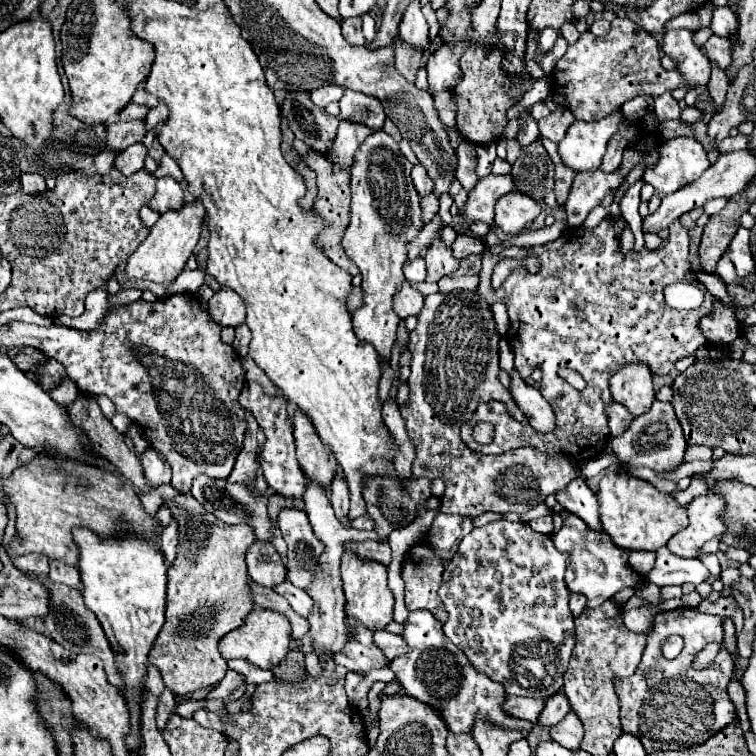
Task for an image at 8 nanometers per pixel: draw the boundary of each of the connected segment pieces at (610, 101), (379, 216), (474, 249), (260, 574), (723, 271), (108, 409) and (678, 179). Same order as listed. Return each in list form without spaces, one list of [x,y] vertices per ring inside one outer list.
[[[615,18],[611,22],[611,32],[605,38],[593,38],[593,34],[585,32],[581,38],[567,48],[565,56],[557,60],[557,66],[551,76],[551,88],[555,88],[555,94],[563,94],[565,106],[573,112],[575,120],[603,120],[613,112],[619,112],[621,106],[627,100],[633,100],[635,96],[647,94],[647,96],[661,96],[663,92],[673,92],[681,88],[681,78],[677,78],[675,70],[663,70],[661,68],[661,50],[657,40],[651,34],[645,34],[641,26],[627,18]]]
[[[383,130],[373,132],[357,148],[351,176],[351,222],[343,236],[347,256],[361,270],[363,306],[351,312],[353,332],[361,342],[375,346],[381,360],[391,358],[399,318],[393,312],[393,296],[403,282],[401,266],[407,260],[407,244],[423,228],[419,194],[411,180],[413,164],[399,152],[397,142]]]
[[[459,234],[457,240],[453,242],[451,250],[453,250],[455,258],[461,260],[461,258],[465,258],[465,256],[469,256],[469,254],[481,254],[481,250],[483,250],[483,242],[481,242],[479,238],[469,236],[469,234]]]
[[[253,542],[247,550],[245,562],[251,580],[261,586],[273,588],[275,584],[281,584],[285,580],[287,572],[281,562],[281,556],[269,542]]]
[[[727,254],[719,260],[719,264],[717,264],[717,274],[719,274],[727,284],[741,284],[741,282],[753,284],[753,280],[755,280],[755,276],[753,276],[753,278],[737,278],[737,274],[733,274],[733,266],[731,266]]]
[[[99,395],[95,398],[99,405],[99,408],[101,408],[101,412],[103,412],[103,416],[111,420],[111,418],[115,416],[115,406],[112,401],[105,395]]]
[[[677,136],[661,142],[659,160],[643,174],[643,182],[651,184],[659,194],[671,194],[697,180],[709,168],[707,152],[691,136]]]

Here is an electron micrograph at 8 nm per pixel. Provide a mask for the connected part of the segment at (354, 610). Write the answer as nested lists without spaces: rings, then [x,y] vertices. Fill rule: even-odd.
[[[351,550],[343,554],[341,576],[345,588],[345,612],[351,620],[365,624],[369,630],[381,630],[393,620],[393,594],[387,588],[387,566],[373,560],[361,560]]]

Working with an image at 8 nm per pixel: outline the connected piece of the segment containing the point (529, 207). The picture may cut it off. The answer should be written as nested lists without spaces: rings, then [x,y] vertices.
[[[511,190],[495,206],[495,226],[501,228],[507,236],[519,234],[525,224],[535,220],[541,214],[539,202],[531,196],[519,194],[519,190]]]

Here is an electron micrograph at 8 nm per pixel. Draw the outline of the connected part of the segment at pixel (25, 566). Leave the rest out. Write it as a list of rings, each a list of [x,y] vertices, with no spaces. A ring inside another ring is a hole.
[[[27,554],[21,558],[13,560],[13,566],[21,568],[21,570],[29,570],[29,572],[39,572],[39,574],[47,574],[49,566],[47,566],[47,556],[45,554]]]

